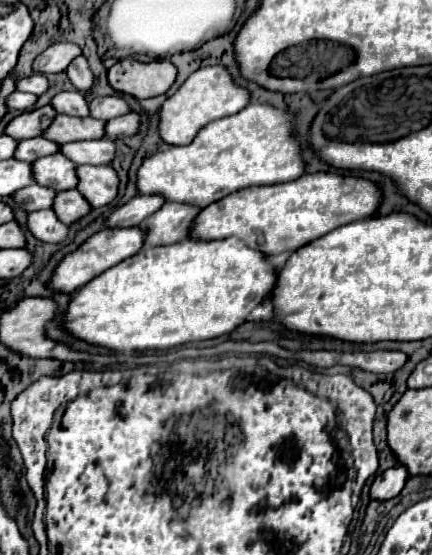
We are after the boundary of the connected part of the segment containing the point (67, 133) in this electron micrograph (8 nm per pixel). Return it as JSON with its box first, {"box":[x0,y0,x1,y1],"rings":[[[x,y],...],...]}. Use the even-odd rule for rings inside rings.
{"box":[43,114,105,144],"rings":[[[59,114],[43,136],[59,144],[77,140],[99,140],[105,138],[105,122],[97,118],[73,118]]]}

